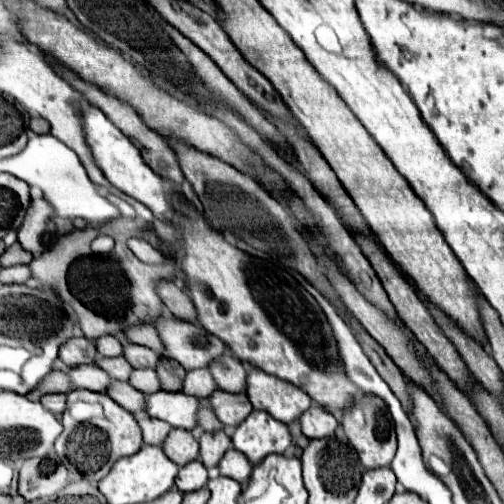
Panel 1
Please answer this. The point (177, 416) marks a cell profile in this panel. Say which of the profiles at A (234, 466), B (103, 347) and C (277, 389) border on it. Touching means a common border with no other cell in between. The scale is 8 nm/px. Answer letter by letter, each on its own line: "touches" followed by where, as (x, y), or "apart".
A: apart
B: apart
C: apart

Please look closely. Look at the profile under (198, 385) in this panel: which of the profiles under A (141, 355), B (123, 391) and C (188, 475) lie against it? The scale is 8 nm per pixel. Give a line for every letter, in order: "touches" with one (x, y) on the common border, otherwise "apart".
A: apart
B: apart
C: apart

